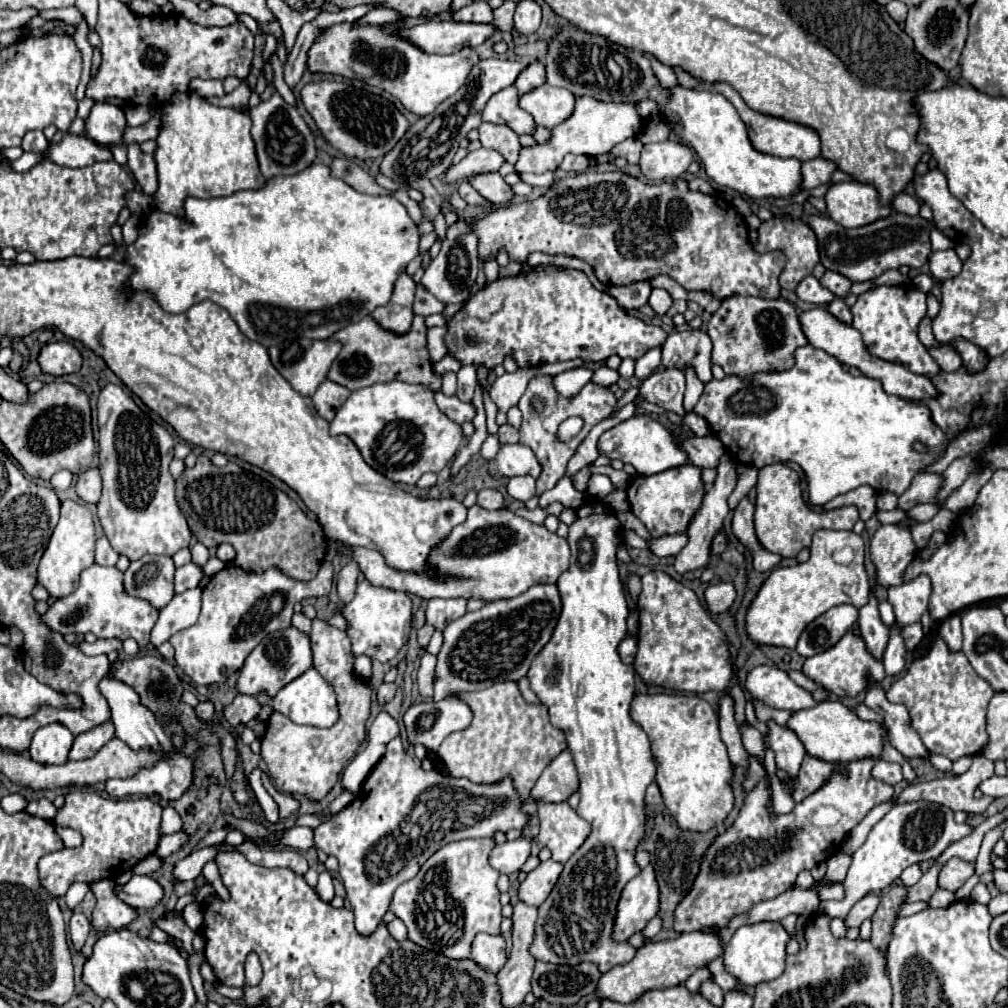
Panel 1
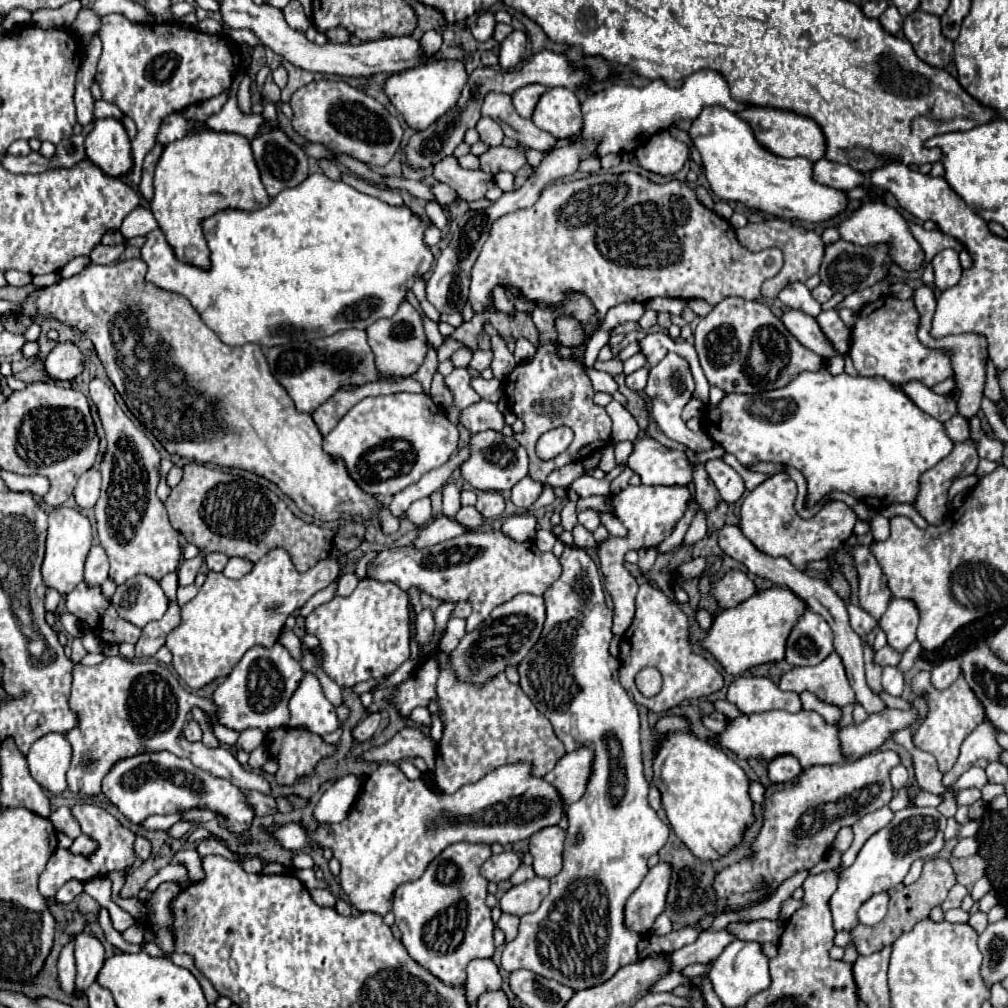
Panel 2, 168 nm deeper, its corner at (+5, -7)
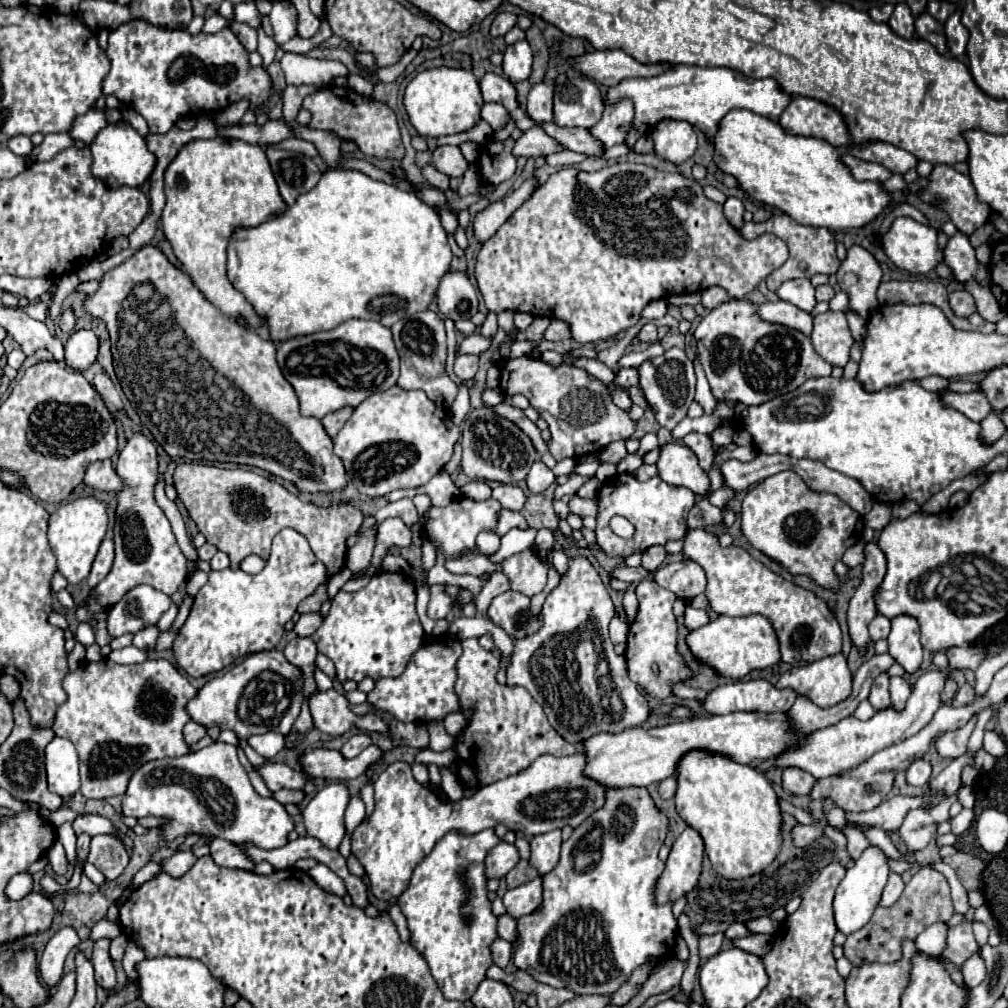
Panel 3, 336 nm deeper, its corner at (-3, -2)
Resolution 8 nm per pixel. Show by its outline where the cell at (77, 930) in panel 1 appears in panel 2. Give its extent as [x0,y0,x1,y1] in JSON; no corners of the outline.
[58,937,76,993]

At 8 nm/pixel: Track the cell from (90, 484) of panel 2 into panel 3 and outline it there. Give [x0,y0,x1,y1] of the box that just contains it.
[84,460,124,490]

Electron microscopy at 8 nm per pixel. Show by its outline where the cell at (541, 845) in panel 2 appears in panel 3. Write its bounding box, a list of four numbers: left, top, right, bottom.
[530,830,560,876]

